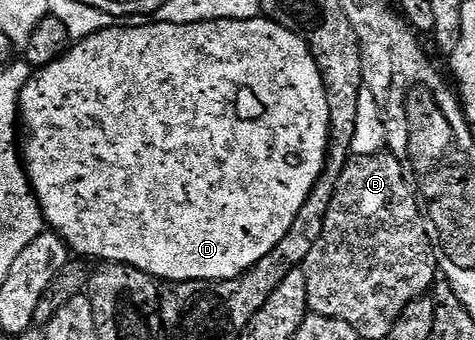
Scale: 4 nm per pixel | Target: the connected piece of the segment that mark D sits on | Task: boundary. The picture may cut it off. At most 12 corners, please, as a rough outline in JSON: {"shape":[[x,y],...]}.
{"shape":[[115,24],[31,73],[75,255],[232,280],[326,167],[303,38]]}

